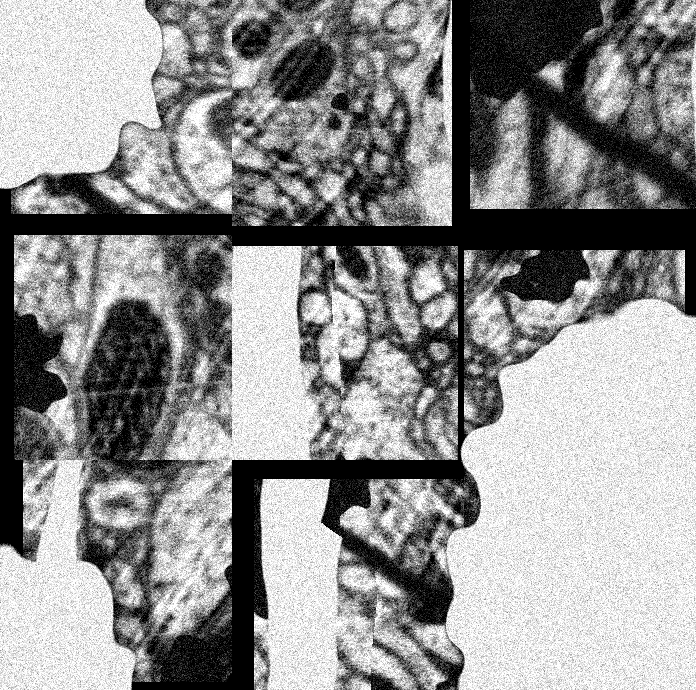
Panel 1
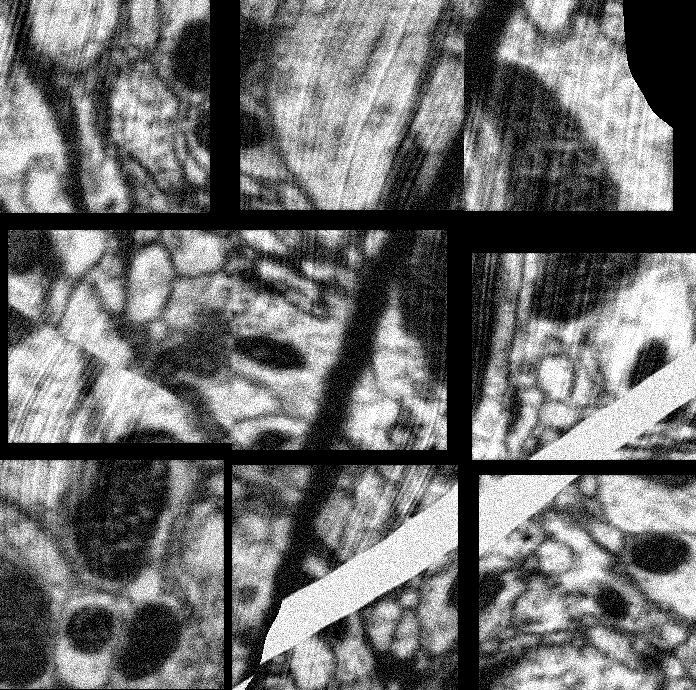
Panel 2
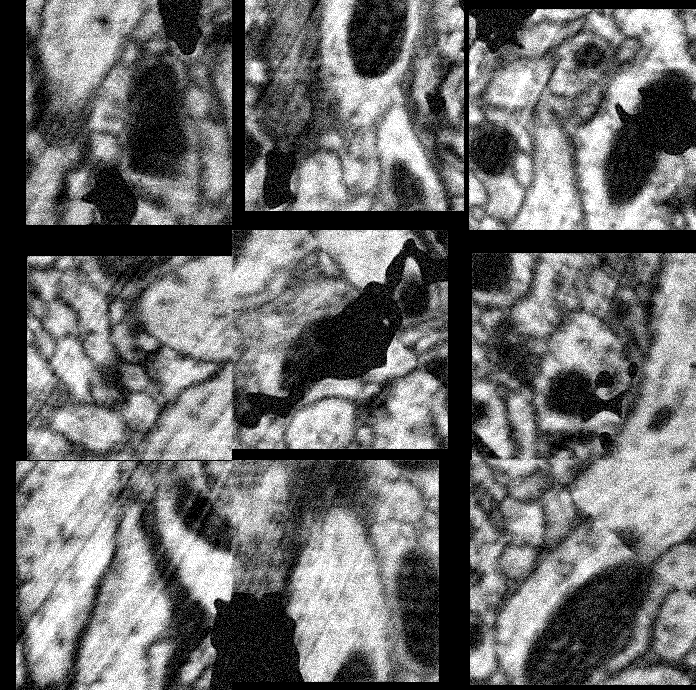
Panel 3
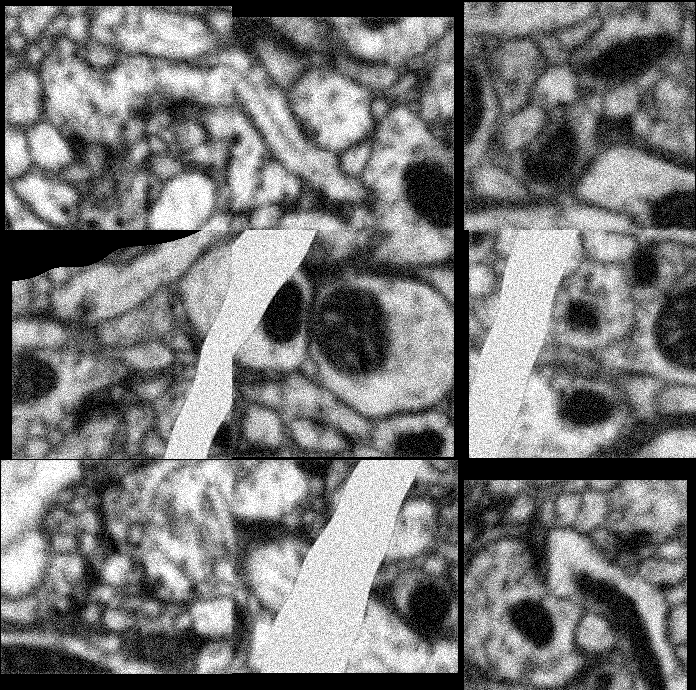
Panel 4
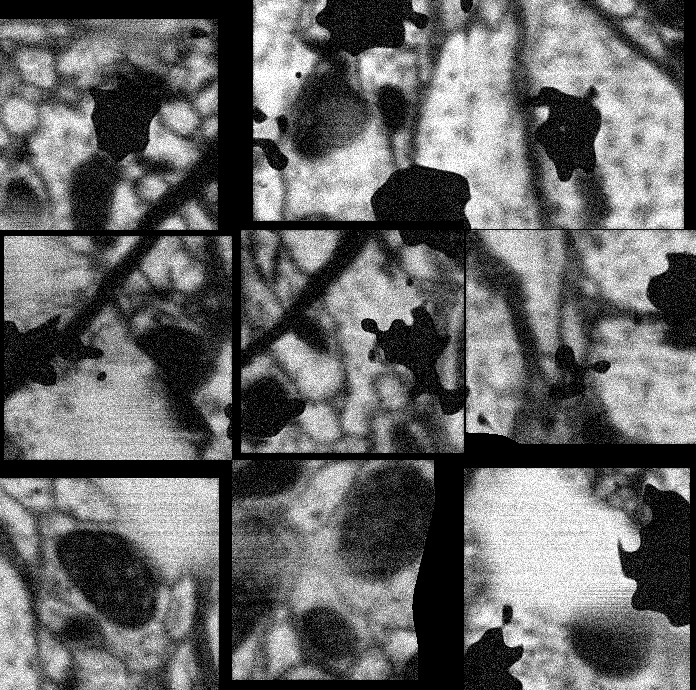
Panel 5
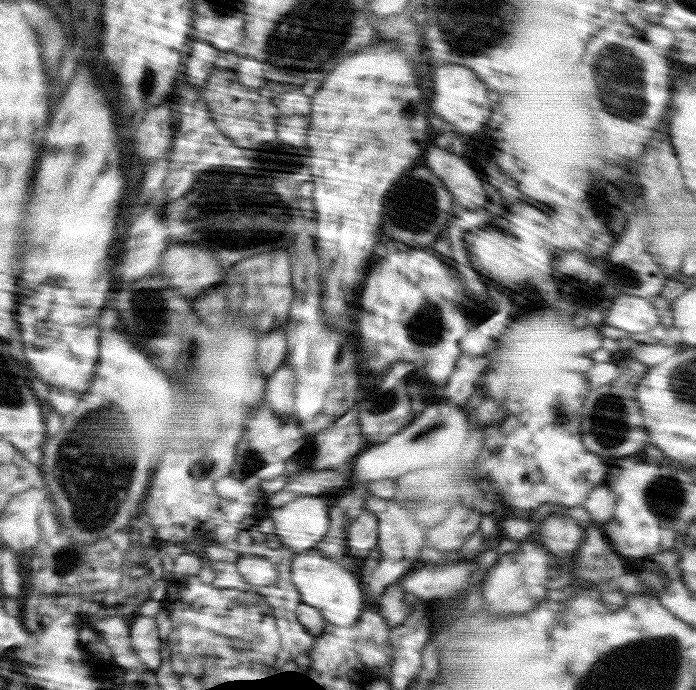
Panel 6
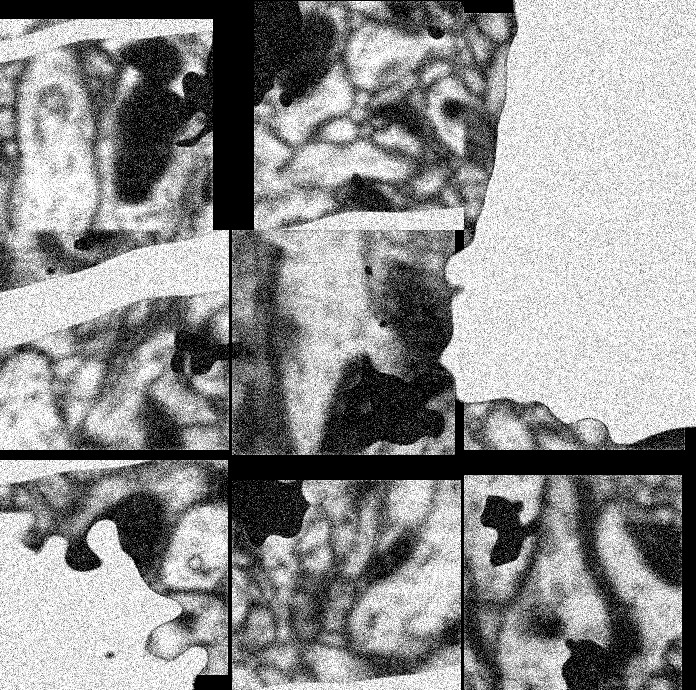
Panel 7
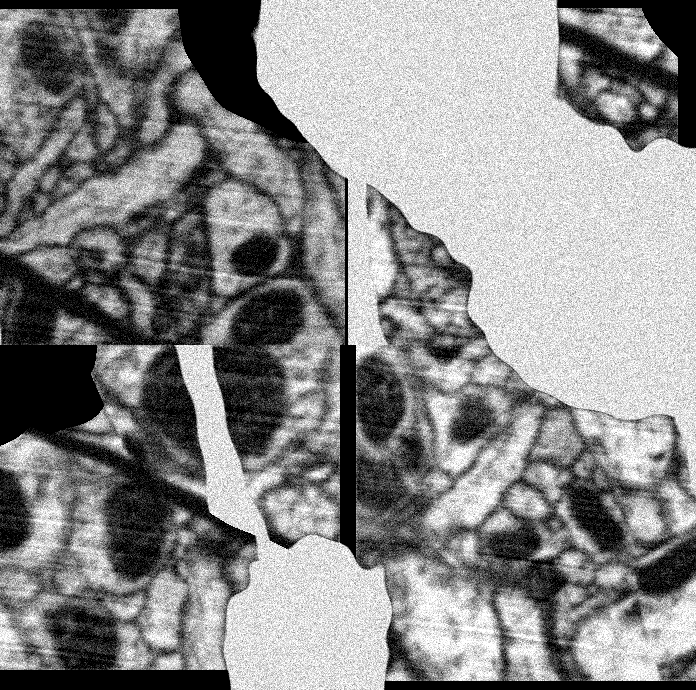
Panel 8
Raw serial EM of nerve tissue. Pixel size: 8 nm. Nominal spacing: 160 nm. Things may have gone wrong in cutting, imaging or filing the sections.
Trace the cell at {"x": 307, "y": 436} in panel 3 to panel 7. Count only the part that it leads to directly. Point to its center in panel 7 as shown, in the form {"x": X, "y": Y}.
{"x": 339, "y": 132}

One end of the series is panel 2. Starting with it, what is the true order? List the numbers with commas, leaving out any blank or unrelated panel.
2, 1, 5, 6, 4, 8, 7, 3

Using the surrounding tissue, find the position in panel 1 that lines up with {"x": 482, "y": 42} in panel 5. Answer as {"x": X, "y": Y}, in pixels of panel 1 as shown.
{"x": 85, "y": 252}

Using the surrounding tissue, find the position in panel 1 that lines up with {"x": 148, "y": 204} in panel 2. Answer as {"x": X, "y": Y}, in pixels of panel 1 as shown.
{"x": 657, "y": 95}

